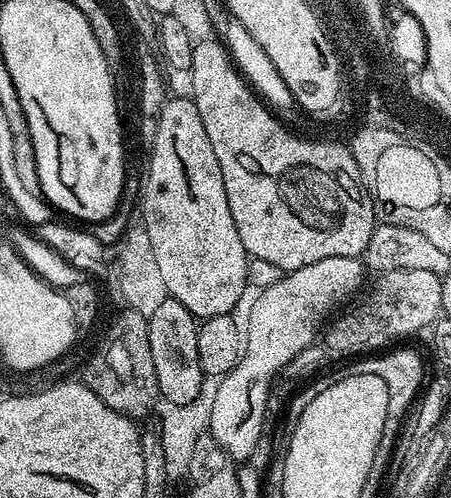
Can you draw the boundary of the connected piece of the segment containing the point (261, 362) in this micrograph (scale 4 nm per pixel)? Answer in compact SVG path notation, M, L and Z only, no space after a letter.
M357 256L324 258L322 261L313 262L312 265L283 274L282 279L274 285L257 292L258 297L253 301L248 313L242 358L217 382L219 385L208 405L208 432L231 460L234 458L238 463L242 463L250 459L249 456L255 451L264 431L272 379L289 366L296 354L315 342L318 323L338 303L359 289L364 273L366 274L365 264Z

